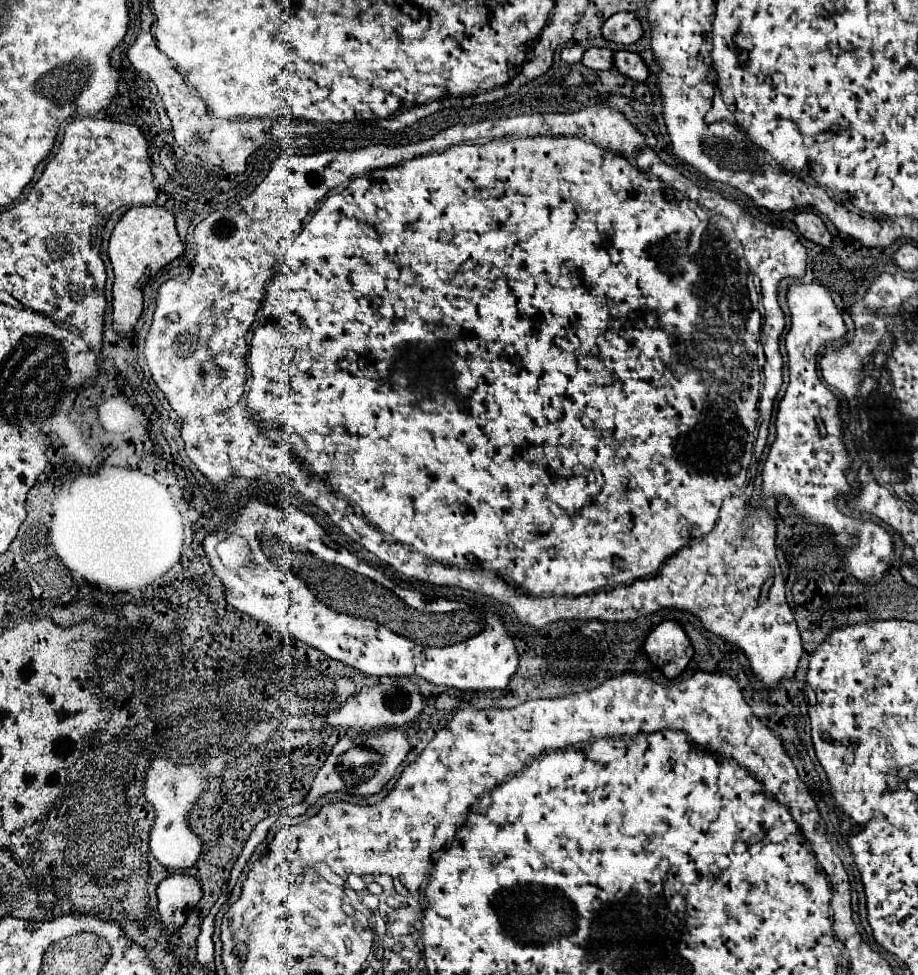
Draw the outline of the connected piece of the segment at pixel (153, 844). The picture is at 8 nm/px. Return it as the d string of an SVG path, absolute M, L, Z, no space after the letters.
M155 760L145 778L145 796L155 808L155 824L151 828L149 850L165 866L175 870L191 868L201 854L201 840L189 826L189 810L205 792L209 776L199 764L173 764L169 760Z

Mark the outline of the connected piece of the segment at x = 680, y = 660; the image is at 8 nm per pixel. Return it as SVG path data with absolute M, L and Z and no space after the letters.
M665 620L651 630L643 642L647 660L661 670L667 680L677 678L693 656L693 646L679 622Z

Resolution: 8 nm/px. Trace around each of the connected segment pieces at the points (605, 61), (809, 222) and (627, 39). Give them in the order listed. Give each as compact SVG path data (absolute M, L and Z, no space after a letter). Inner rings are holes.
M589 48L583 56L583 66L591 70L607 70L613 66L613 52L609 48Z
M799 212L795 216L795 224L797 224L797 230L811 242L823 246L823 248L829 248L833 246L833 236L829 234L827 226L821 222L821 218L817 214L811 214L811 212Z
M623 12L623 14L615 14L607 18L601 32L605 40L615 44L625 44L625 46L635 44L643 34L641 24L633 12Z

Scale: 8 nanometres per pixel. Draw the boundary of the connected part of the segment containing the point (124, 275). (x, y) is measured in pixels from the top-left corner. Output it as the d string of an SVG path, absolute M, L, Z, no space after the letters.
M159 206L129 208L123 214L123 218L117 222L109 238L109 258L115 272L111 320L119 336L127 336L143 312L143 292L139 288L143 274L147 271L150 277L153 277L163 266L179 258L183 250L185 246L177 234L175 216L167 208L159 208Z

